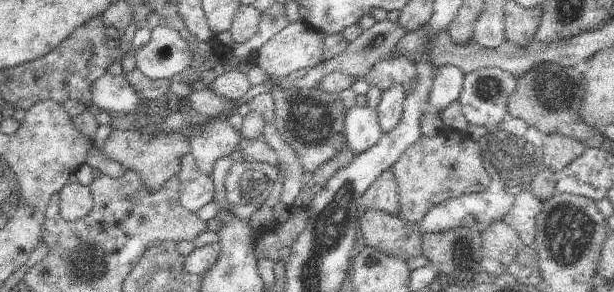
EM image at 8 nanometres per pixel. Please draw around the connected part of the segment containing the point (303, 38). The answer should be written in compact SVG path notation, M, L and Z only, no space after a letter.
M302 19L290 22L282 31L274 35L257 52L257 67L270 75L270 80L292 76L298 69L311 69L323 59L325 33L319 32L305 24Z

